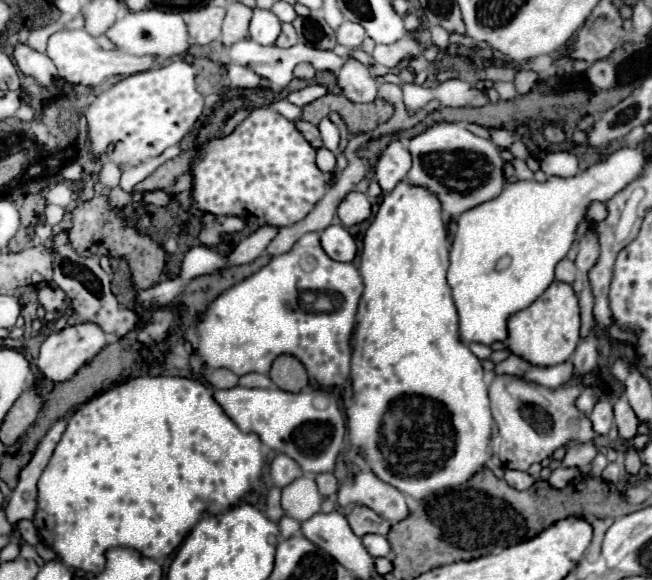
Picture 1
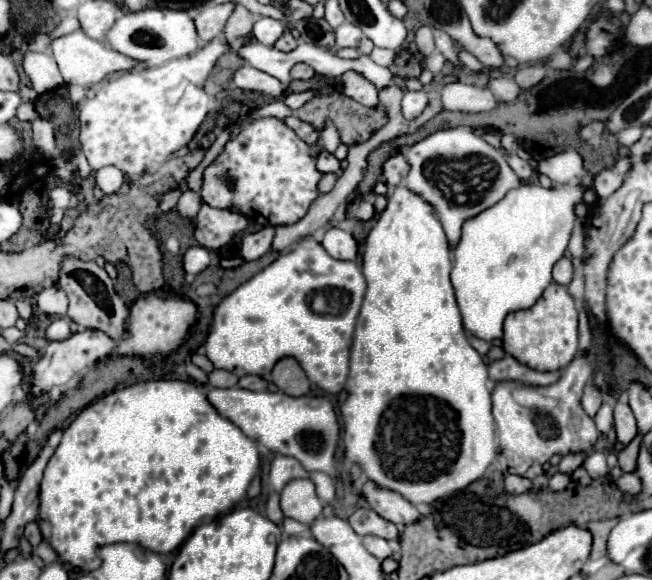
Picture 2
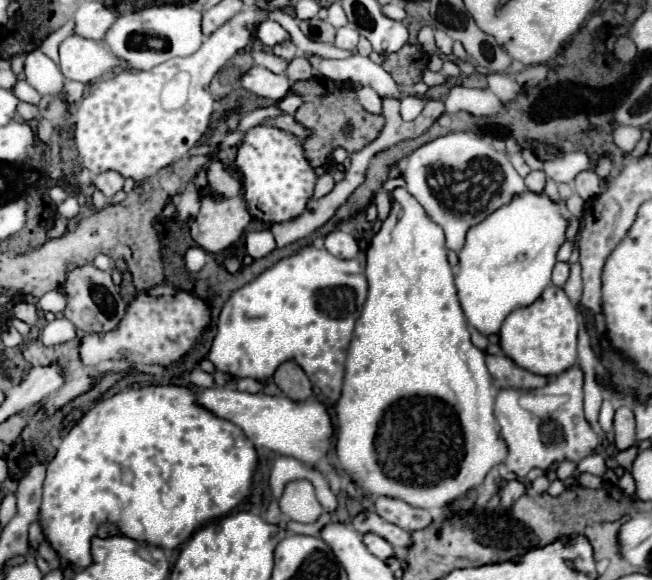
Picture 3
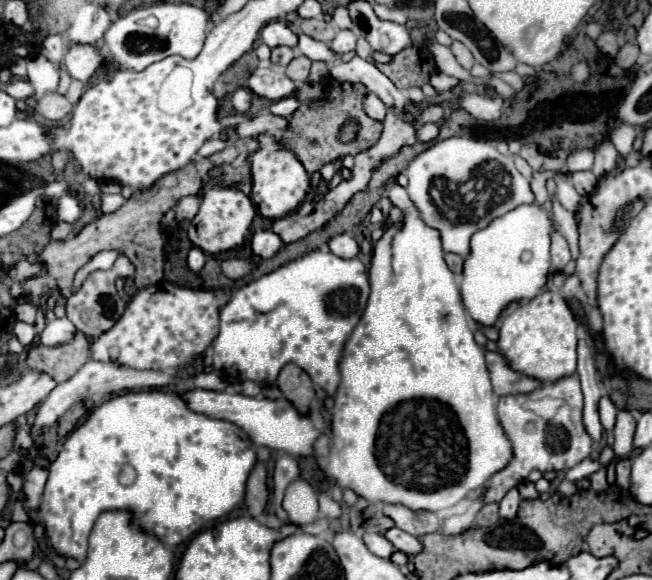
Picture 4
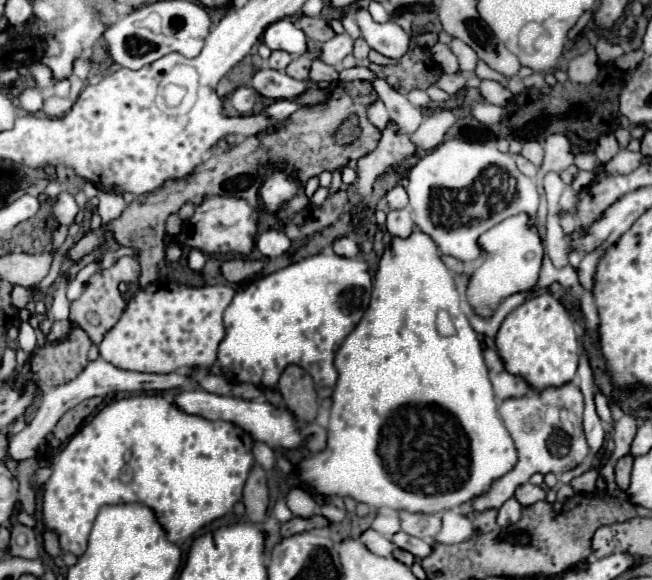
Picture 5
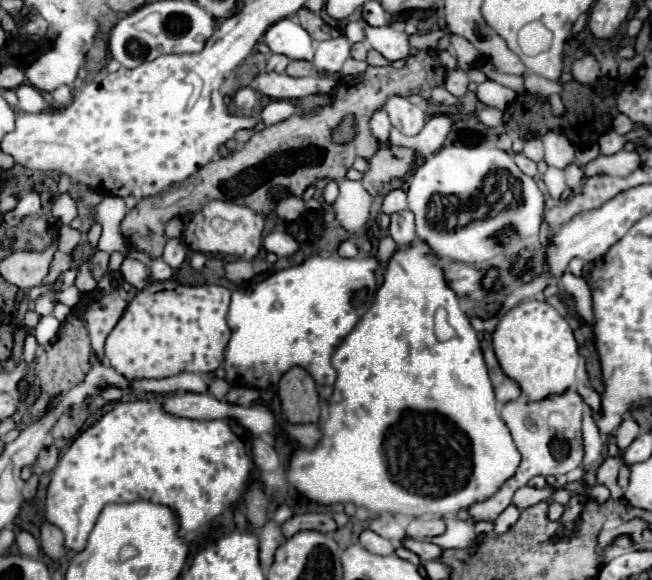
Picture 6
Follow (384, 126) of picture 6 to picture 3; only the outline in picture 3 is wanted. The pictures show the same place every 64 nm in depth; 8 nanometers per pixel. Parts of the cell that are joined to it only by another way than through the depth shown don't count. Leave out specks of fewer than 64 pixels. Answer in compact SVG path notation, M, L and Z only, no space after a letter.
M356 88L358 94L358 102L370 112L370 114L382 114L382 98L376 96L376 92L372 92L372 88Z

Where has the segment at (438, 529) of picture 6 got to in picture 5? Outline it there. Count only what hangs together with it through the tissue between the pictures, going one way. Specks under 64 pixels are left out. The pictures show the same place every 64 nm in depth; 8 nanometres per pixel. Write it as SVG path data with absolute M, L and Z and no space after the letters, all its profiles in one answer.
M400 512L400 518L402 518L402 532L406 532L410 536L416 536L416 538L434 536L442 526L442 520L436 514Z

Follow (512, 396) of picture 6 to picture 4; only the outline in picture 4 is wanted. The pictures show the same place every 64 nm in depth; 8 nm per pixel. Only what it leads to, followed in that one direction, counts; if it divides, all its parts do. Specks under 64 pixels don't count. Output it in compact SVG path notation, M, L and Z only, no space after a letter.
M486 352L486 360L488 360L490 380L492 380L494 392L498 396L528 394L528 392L532 392L532 390L536 390L540 386L538 380L528 378L528 376L524 376L520 372L514 372L500 352Z

